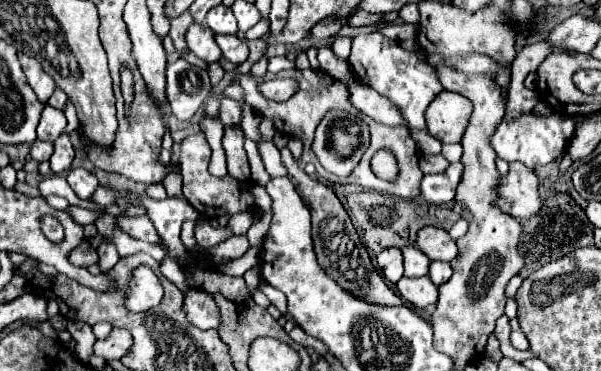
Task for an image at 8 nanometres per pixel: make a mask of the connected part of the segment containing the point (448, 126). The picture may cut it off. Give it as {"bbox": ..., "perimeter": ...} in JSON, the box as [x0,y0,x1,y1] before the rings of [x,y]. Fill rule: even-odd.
{"bbox":[425,90,473,144],"perimeter":[[[449,90],[439,92],[439,96],[425,110],[429,134],[443,144],[461,142],[471,110],[473,106],[465,96]]]}

